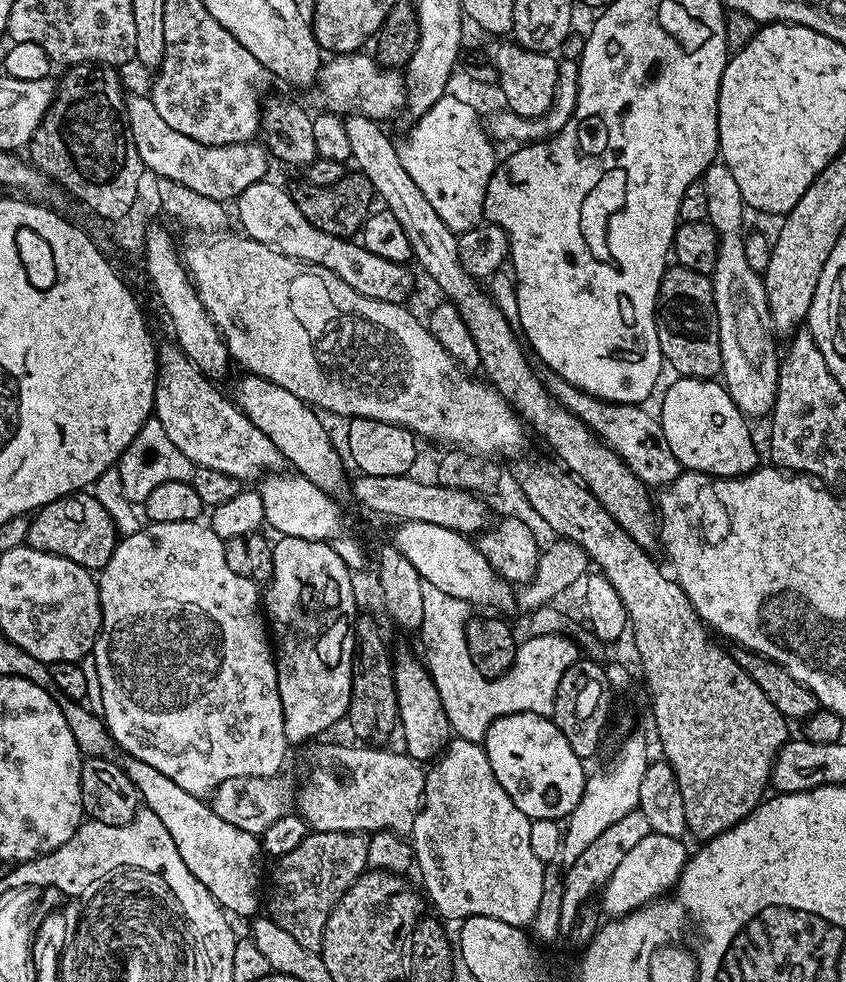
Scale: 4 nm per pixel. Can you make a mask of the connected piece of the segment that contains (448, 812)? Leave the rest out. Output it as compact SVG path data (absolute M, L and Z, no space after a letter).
M449 739L448 747L424 773L424 805L420 807L418 818L414 818L410 833L414 864L417 869L420 867L423 891L426 896L428 891L433 906L441 912L439 915L489 916L498 918L498 922L510 922L515 928L531 925L542 899L545 867L534 858L534 850L530 850L531 825L532 821L514 806L510 794L506 794L498 778L494 778L483 743Z

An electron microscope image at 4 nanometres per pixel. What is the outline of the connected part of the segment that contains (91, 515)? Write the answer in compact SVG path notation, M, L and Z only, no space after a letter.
M88 490L72 492L44 508L37 508L28 522L27 547L70 558L70 562L89 570L103 568L117 543L116 523L110 518L106 506L102 506L102 502L98 502L98 498Z

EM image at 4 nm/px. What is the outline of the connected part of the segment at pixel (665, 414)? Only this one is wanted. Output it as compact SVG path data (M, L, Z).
M676 378L673 381L660 400L660 432L669 454L681 464L679 467L689 472L705 472L708 476L745 476L747 472L755 472L761 460L748 429L749 417L738 410L723 383L715 379Z

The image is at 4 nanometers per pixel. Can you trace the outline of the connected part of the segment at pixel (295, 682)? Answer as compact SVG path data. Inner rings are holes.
M280 536L272 544L272 550L273 574L262 592L262 608L270 621L270 636L274 641L284 733L289 745L296 746L303 740L315 741L320 738L315 736L322 735L339 720L341 723L348 715L352 693L352 653L356 651L356 588L352 585L353 573L348 571L346 562L338 558L327 540Z

